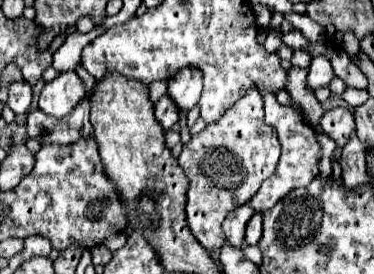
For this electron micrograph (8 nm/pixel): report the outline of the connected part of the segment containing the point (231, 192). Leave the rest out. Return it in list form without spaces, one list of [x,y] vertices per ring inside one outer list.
[[[249,90],[217,122],[207,124],[201,134],[183,146],[179,164],[191,180],[185,208],[187,224],[205,250],[213,252],[225,244],[221,230],[225,216],[257,194],[263,180],[275,172],[279,154],[277,132],[263,120],[263,100],[257,90]]]

